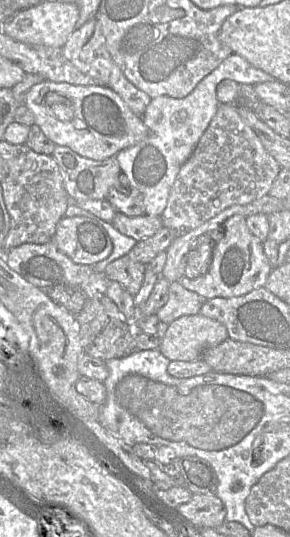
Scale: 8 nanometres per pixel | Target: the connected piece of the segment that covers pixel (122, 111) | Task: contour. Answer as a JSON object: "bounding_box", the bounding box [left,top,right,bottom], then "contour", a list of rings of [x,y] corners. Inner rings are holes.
{"bounding_box":[24,80,149,161],"contour":[[[45,80],[30,88],[24,104],[33,113],[35,125],[39,126],[49,140],[96,161],[114,157],[119,151],[144,140],[149,133],[142,118],[135,115],[116,92],[104,86],[72,85]],[[50,92],[62,95],[71,102],[74,109],[71,121],[60,121],[53,115],[45,103],[45,96]]]}

